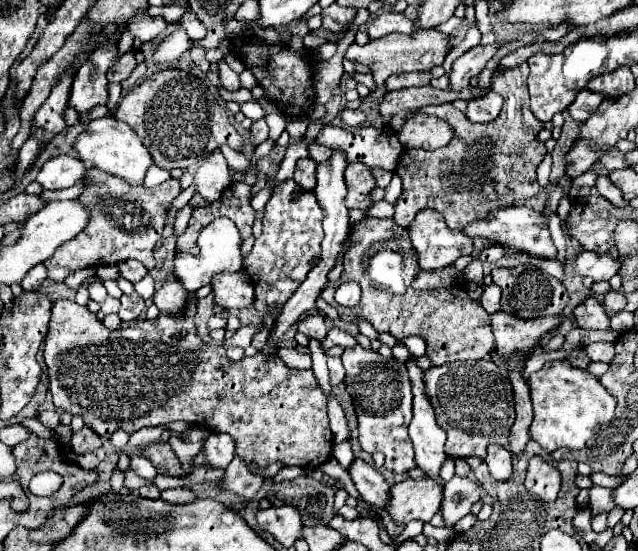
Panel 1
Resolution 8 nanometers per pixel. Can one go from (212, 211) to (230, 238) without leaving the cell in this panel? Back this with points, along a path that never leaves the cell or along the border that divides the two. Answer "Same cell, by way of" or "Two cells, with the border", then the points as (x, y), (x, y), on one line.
Two cells, with the border (177, 251), (187, 252), (194, 256), (200, 255), (199, 233), (207, 225), (215, 221), (215, 219), (221, 217), (229, 218), (237, 226), (244, 240)

